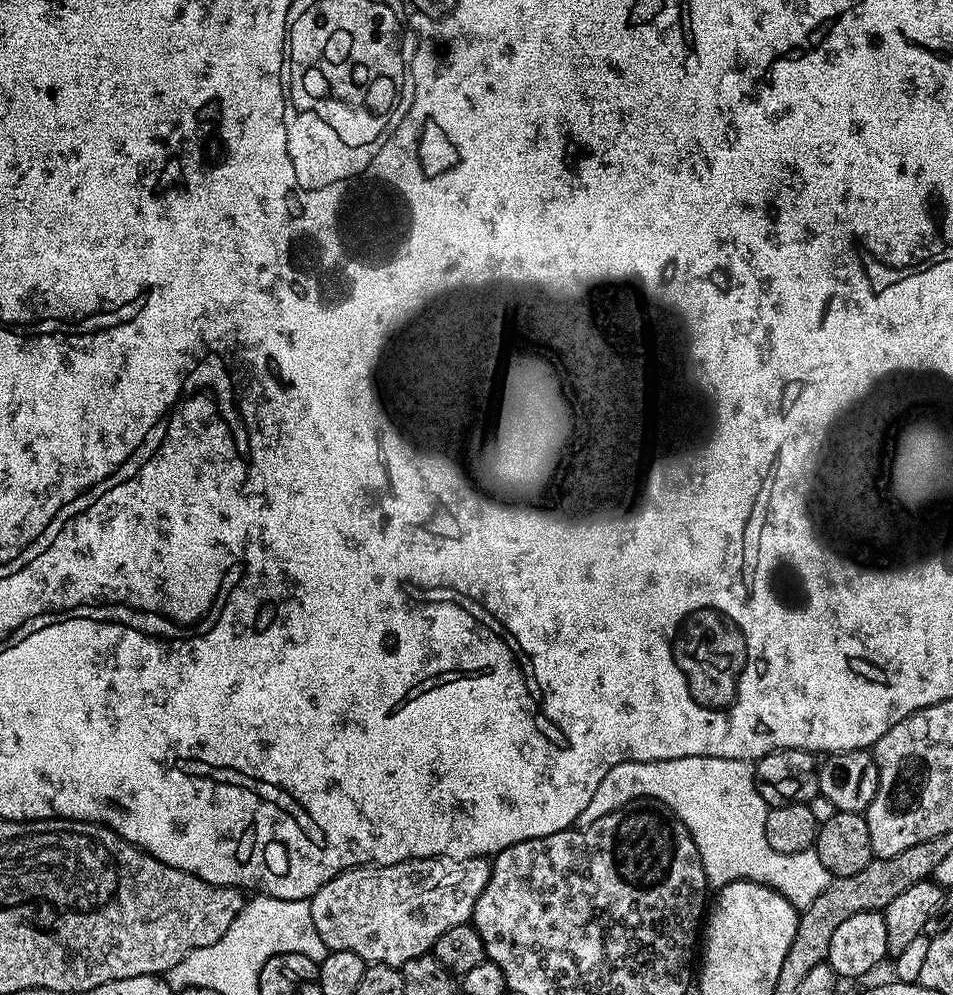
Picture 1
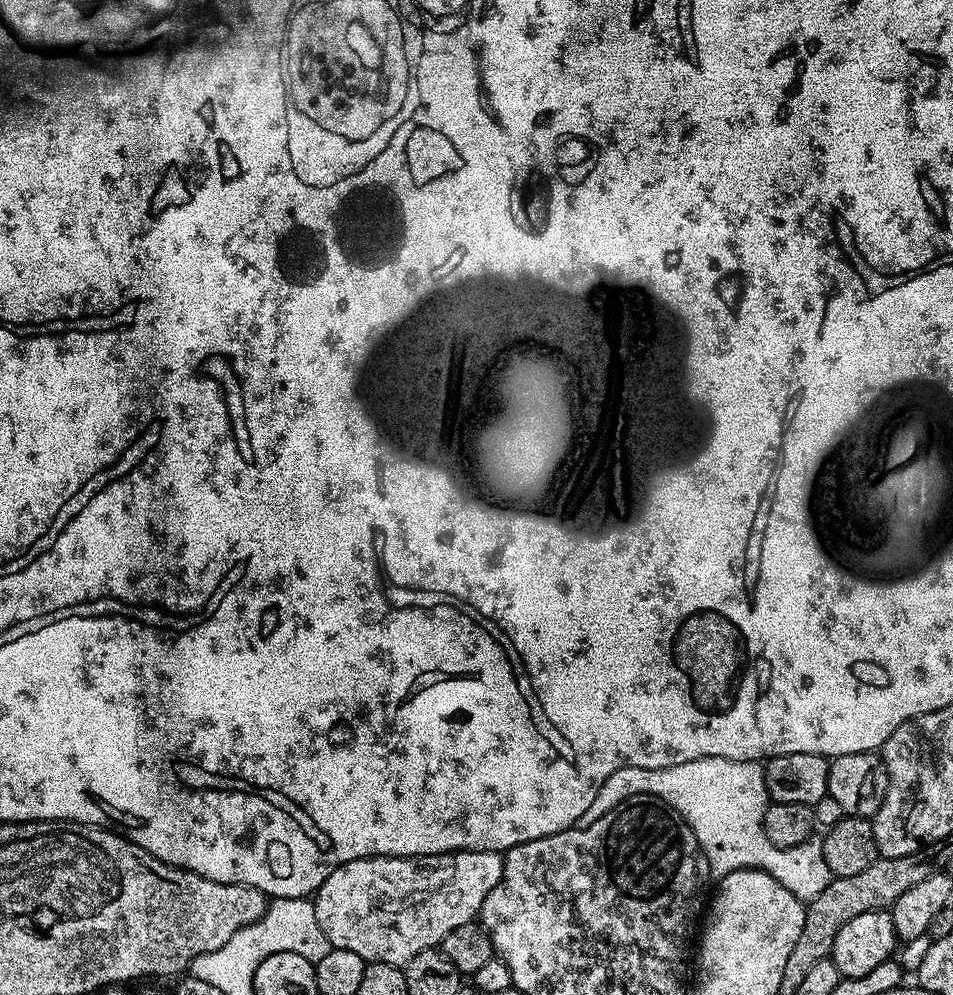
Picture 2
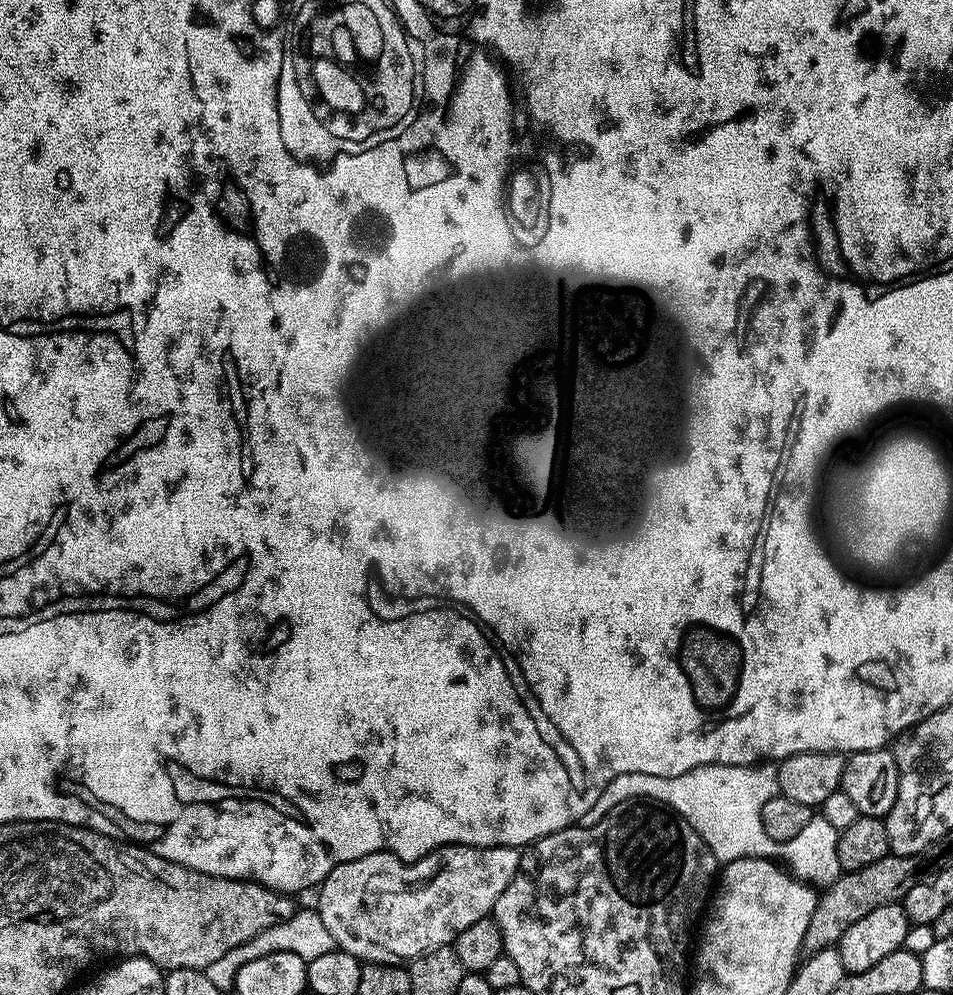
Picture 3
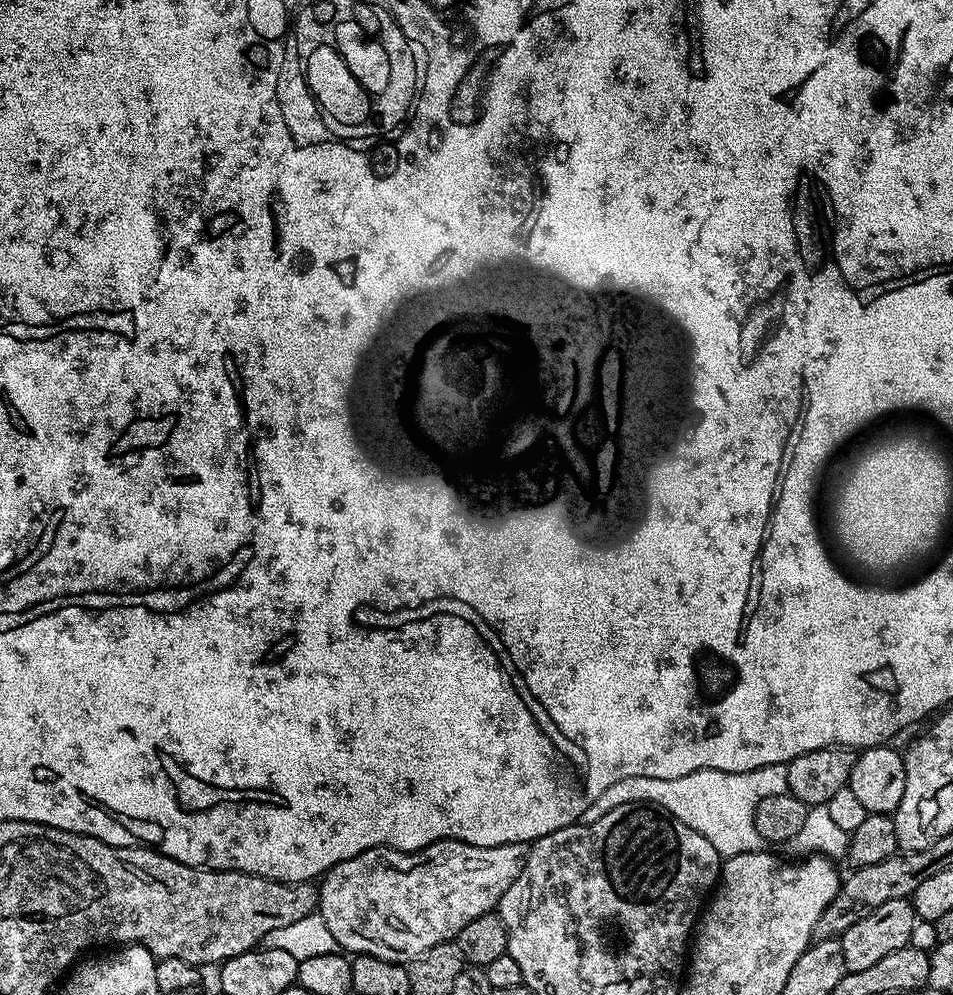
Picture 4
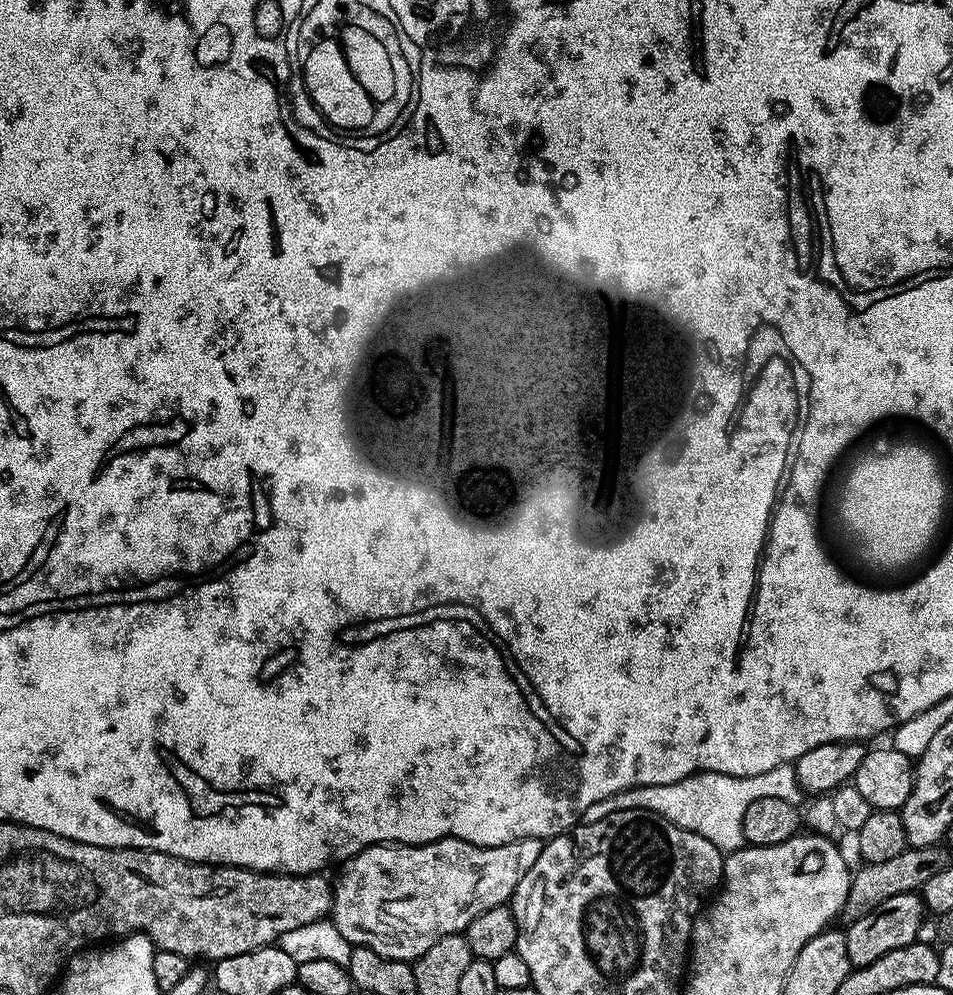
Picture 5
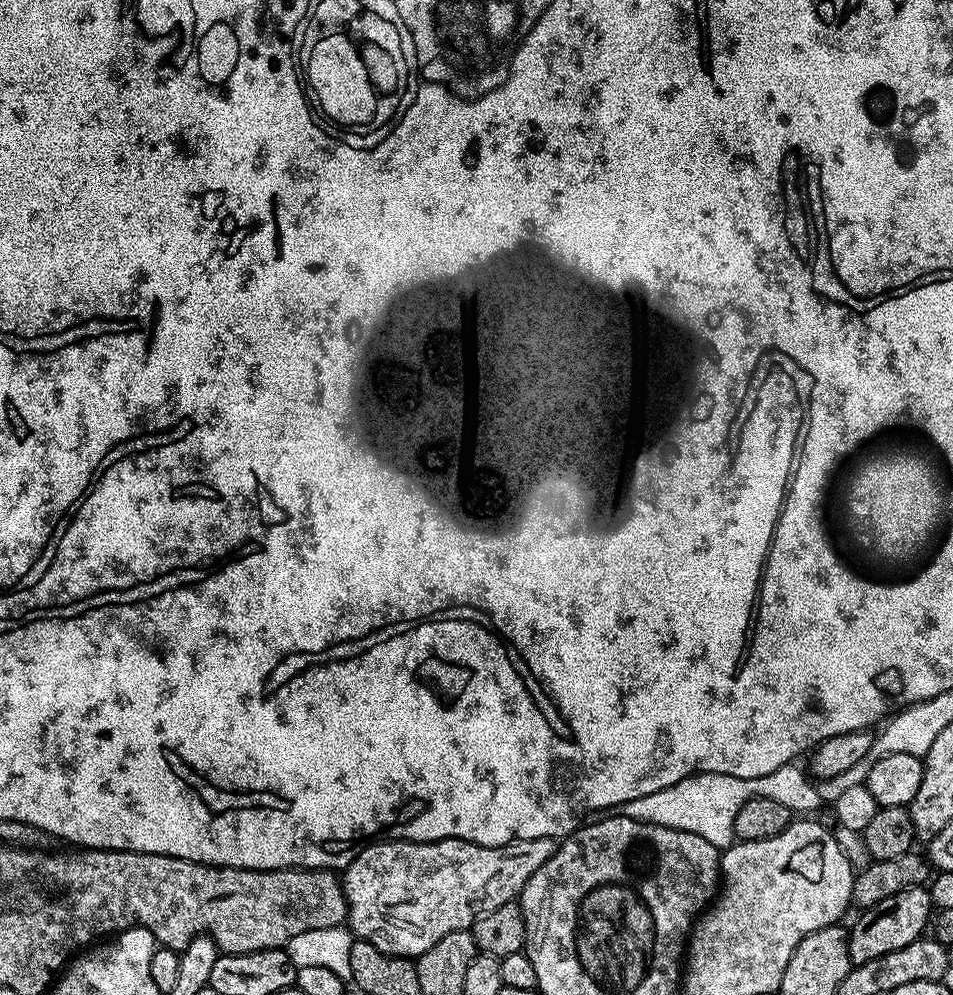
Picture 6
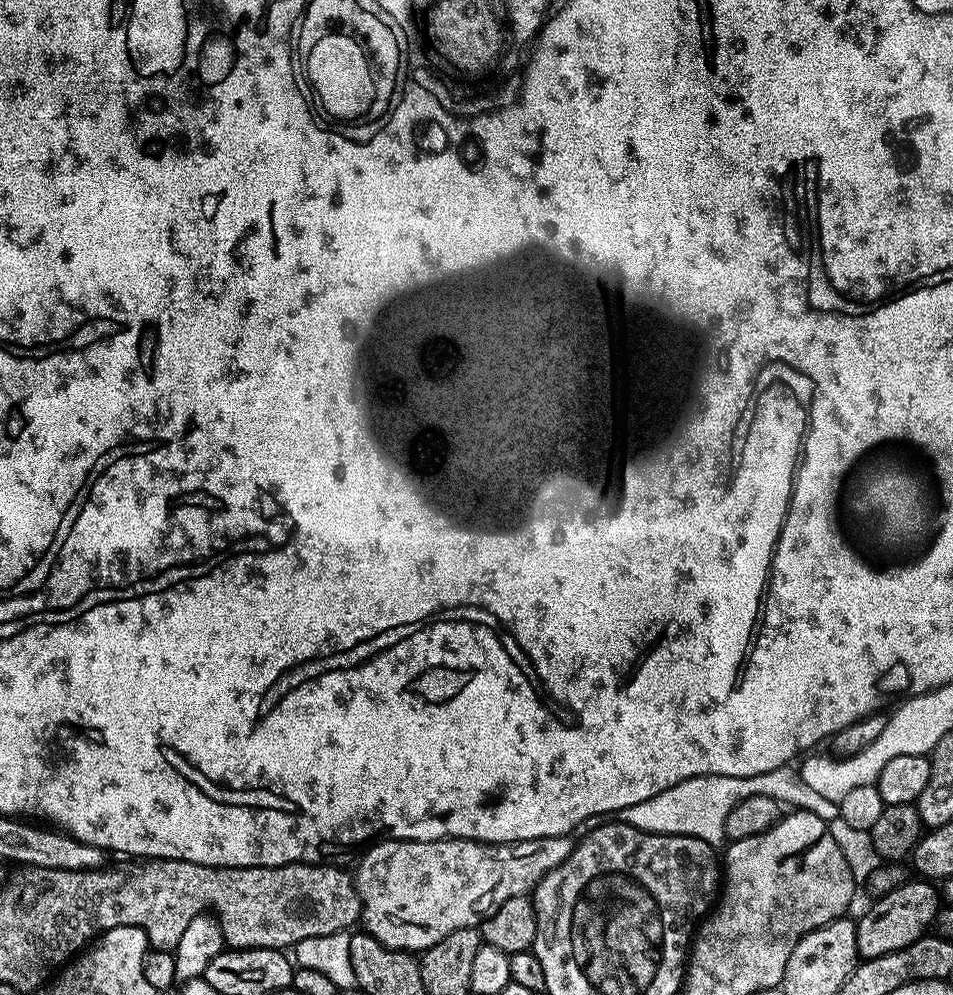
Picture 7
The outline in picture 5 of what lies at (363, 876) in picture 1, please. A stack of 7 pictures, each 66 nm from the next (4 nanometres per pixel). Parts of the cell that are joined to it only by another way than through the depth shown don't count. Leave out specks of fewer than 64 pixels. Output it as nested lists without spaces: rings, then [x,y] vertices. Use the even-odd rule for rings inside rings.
[[[451,838],[435,840],[429,844],[371,844],[368,848],[363,848],[357,856],[351,856],[349,860],[343,861],[341,868],[344,869],[341,870],[340,877],[334,880],[330,919],[333,926],[338,930],[338,934],[342,934],[342,938],[346,938],[346,942],[350,945],[369,948],[386,958],[415,961],[422,954],[426,954],[426,950],[430,950],[430,946],[434,946],[436,940],[463,933],[464,929],[470,926],[470,922],[474,922],[474,918],[478,914],[482,914],[491,908],[507,905],[516,892],[518,882],[522,882],[526,870],[530,870],[530,866],[534,866],[534,862],[538,862],[538,854],[542,854],[544,846],[545,841],[540,838],[515,840],[513,844],[503,844],[493,848],[479,848],[470,842],[462,842]]]

